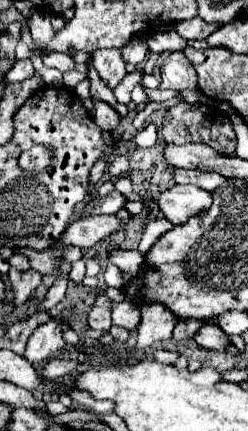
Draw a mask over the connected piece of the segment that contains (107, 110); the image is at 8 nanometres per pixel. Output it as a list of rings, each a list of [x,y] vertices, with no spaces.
[[[92,99],[94,103],[94,123],[102,129],[102,131],[108,131],[108,133],[116,133],[118,127],[120,127],[120,115],[104,101],[98,101],[98,99]]]

